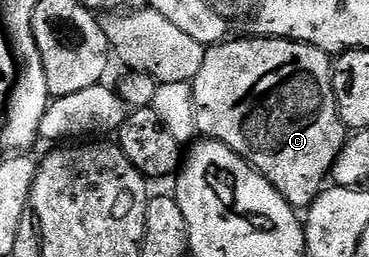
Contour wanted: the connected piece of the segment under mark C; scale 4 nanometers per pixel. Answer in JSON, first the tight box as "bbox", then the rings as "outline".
{"bbox":[190,37,346,209],"outline":[[[232,37],[227,41],[209,46],[204,53],[202,69],[198,69],[195,79],[190,84],[190,102],[196,108],[196,130],[203,138],[216,139],[222,145],[234,149],[248,164],[258,173],[262,173],[286,197],[291,207],[307,209],[311,203],[320,196],[326,184],[329,182],[332,167],[340,155],[346,142],[346,128],[340,119],[334,97],[334,85],[332,84],[333,56],[327,51],[318,49],[309,43],[298,43],[295,39],[269,39],[267,37]]]}

